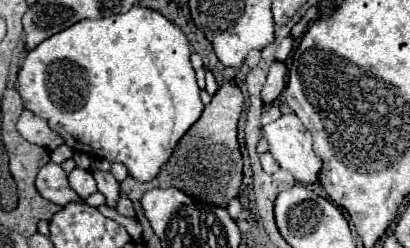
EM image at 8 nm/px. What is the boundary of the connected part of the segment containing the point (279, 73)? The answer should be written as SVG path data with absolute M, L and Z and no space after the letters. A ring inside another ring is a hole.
M274 61L270 71L268 71L268 79L266 79L266 85L262 89L262 101L264 105L272 105L280 93L284 91L286 87L286 69L284 69L284 63L280 61Z

